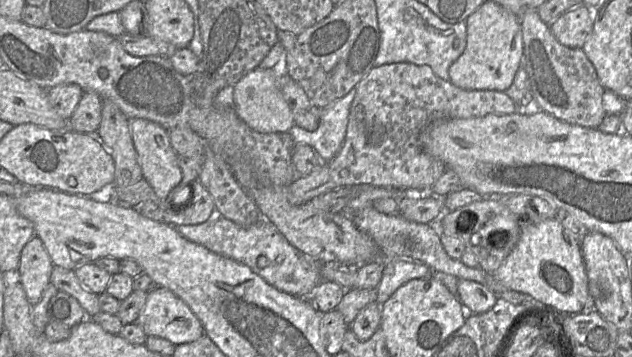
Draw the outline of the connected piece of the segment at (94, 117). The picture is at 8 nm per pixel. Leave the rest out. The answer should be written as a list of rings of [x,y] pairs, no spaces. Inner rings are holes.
[[[95,92],[83,95],[68,120],[68,128],[75,132],[96,134],[101,122],[102,99]]]

